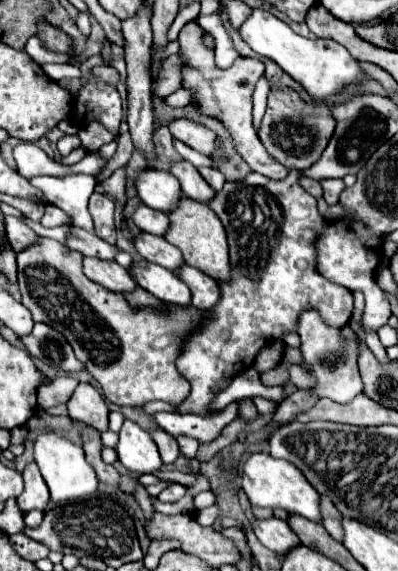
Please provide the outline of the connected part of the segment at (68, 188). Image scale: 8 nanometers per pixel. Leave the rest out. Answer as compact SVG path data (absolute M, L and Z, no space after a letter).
M87 174L67 176L37 176L29 180L35 188L45 192L45 202L55 204L73 218L73 226L93 230L93 222L87 210L89 196L93 194L97 180Z

